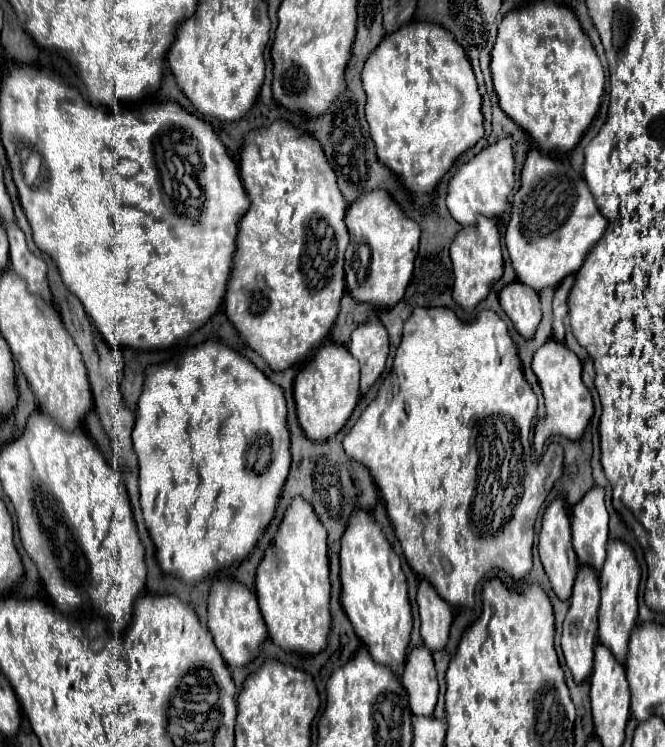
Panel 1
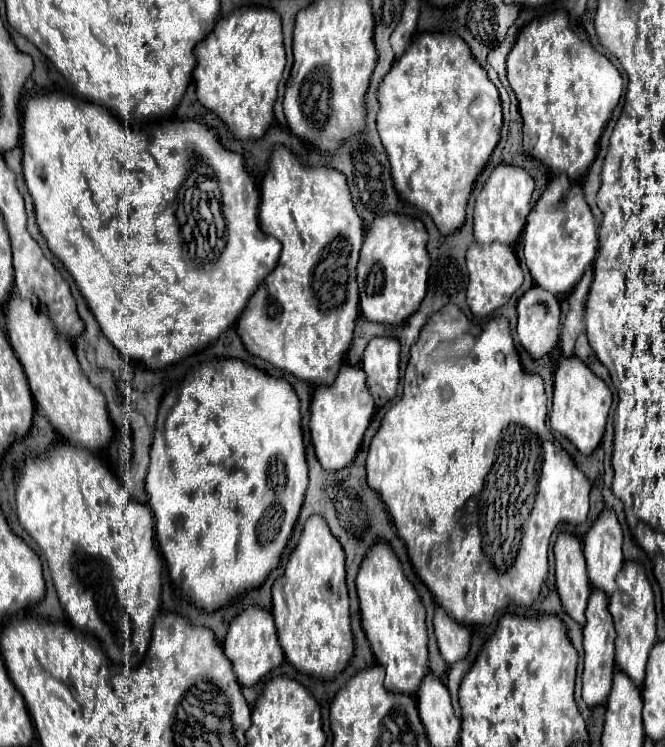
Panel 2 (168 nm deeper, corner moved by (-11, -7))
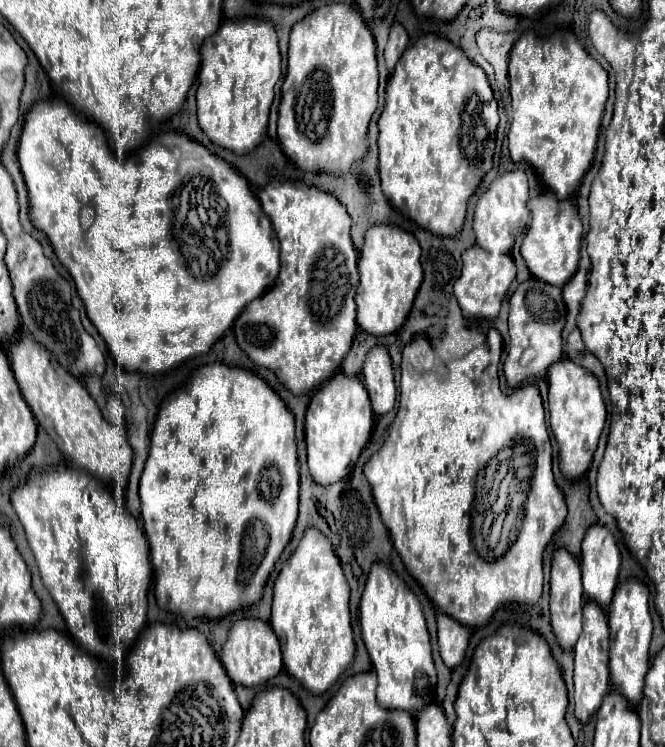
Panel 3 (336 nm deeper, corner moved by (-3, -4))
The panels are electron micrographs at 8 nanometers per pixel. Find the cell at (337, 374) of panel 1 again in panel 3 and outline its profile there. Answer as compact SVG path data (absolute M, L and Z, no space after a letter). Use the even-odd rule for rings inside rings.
M337 374L315 396L307 408L305 418L305 444L307 444L307 460L309 460L309 474L315 484L327 488L335 482L341 482L351 474L355 468L361 450L371 438L375 424L375 416L371 410L371 402L363 382L359 378L349 378L345 374Z

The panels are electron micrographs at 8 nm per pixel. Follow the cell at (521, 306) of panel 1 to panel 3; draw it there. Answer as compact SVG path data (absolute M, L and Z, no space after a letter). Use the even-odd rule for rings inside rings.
M537 278L523 282L511 296L509 304L511 304L511 310L509 310L511 346L503 364L503 374L505 374L507 386L513 388L531 376L545 374L551 364L561 360L563 356L561 332L565 326L567 308L561 298L561 288Z

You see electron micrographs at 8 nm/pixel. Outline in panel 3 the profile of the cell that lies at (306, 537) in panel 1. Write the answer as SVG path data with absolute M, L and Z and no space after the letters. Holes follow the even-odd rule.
M315 528L305 530L297 550L275 580L271 628L279 638L285 670L311 694L323 694L353 662L349 586L331 542Z

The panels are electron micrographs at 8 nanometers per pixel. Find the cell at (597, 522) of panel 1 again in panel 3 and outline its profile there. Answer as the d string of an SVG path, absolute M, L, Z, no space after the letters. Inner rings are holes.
M595 524L587 530L581 548L583 592L589 600L595 600L595 604L607 608L613 600L621 566L621 554L613 534L605 526Z

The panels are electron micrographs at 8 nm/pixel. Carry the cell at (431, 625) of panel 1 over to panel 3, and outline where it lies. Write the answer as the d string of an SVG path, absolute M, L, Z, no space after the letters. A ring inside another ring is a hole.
M437 616L437 636L439 636L439 652L443 662L449 668L457 668L465 660L467 644L469 644L469 628L451 620L449 616Z

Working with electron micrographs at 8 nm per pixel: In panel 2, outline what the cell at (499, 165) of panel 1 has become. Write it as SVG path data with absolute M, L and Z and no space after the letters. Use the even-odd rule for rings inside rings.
M499 163L489 173L473 209L473 231L475 241L479 245L489 245L493 241L513 245L525 227L525 219L531 211L531 195L533 195L533 179L531 175L507 163Z

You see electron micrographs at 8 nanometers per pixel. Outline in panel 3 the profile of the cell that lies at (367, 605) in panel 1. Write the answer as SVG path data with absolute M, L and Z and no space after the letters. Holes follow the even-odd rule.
M375 564L371 568L361 608L359 608L359 622L363 632L363 642L369 650L373 670L377 672L379 686L377 686L377 700L385 710L405 710L409 714L417 714L427 704L435 700L435 686L437 686L437 672L433 662L431 650L431 636L427 632L427 622L423 618L421 602L411 592L411 588L385 564ZM415 676L427 676L427 688L419 694L415 690Z

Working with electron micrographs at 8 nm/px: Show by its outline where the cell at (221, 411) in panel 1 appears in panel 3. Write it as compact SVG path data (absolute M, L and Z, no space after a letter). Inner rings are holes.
M223 362L209 364L196 369L179 390L175 390L163 400L159 408L157 422L151 432L151 450L145 462L145 470L139 480L139 494L141 494L141 516L143 516L143 530L151 546L151 564L153 564L153 578L155 578L155 598L157 604L165 610L181 614L183 618L209 618L219 620L239 608L257 604L263 598L265 582L273 572L275 562L279 560L281 552L291 540L295 522L297 522L297 506L299 506L299 464L297 464L297 446L295 446L295 422L293 414L285 406L285 402L269 388L265 380L257 374L227 366Z

